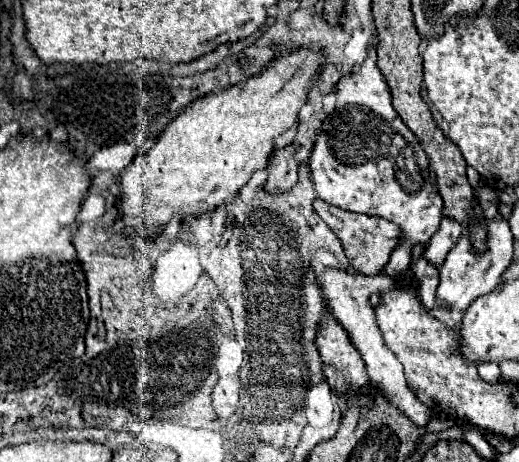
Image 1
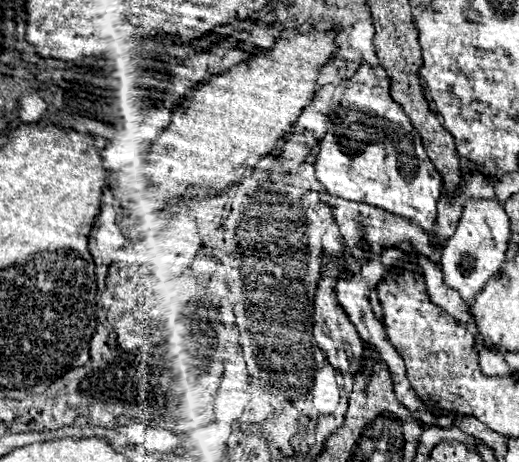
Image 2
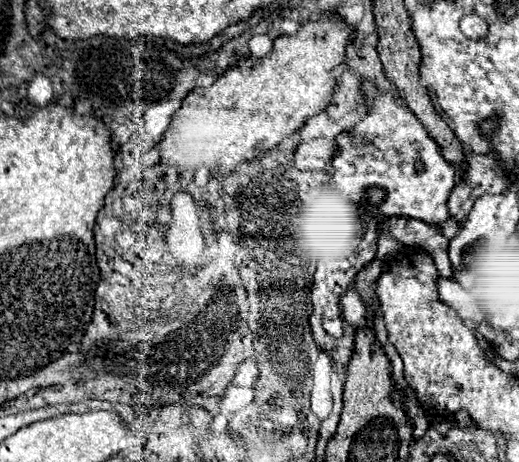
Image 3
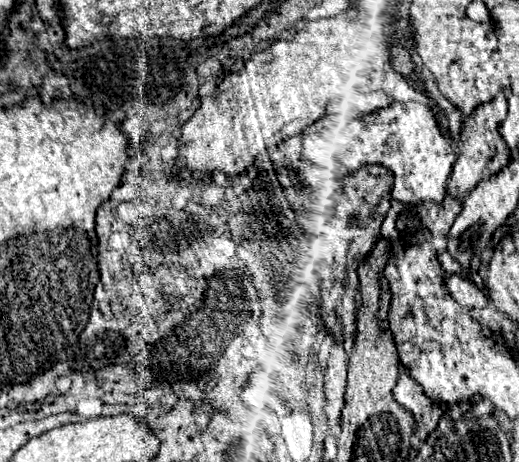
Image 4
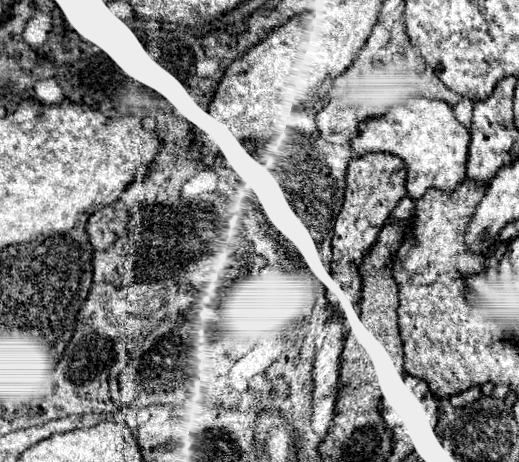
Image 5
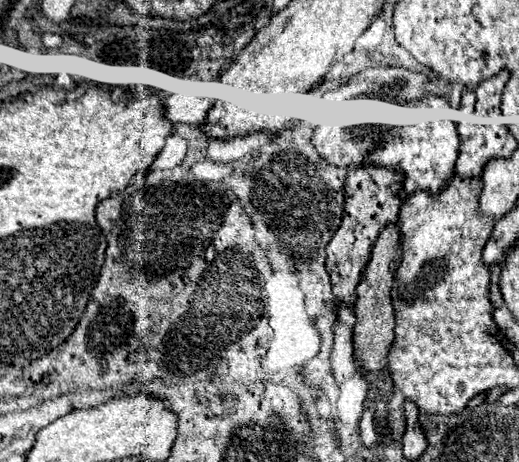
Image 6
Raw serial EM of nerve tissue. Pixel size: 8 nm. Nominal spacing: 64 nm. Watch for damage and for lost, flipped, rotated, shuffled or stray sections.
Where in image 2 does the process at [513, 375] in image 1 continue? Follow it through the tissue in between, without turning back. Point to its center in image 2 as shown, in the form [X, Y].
[518, 362]

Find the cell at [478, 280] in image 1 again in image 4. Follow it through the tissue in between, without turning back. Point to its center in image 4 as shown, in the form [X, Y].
[494, 200]

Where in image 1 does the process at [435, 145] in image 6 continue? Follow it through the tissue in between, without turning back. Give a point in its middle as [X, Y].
[367, 162]

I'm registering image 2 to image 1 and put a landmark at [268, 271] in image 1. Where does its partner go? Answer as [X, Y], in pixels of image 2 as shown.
[264, 264]

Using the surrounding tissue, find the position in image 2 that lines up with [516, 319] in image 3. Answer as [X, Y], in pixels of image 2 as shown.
[517, 320]

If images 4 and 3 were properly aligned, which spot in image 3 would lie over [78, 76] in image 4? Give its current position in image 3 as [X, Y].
[78, 60]

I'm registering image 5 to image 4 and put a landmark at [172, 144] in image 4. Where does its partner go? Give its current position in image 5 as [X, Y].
[178, 144]

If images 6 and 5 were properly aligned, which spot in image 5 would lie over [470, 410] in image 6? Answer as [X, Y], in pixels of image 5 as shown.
[474, 394]

